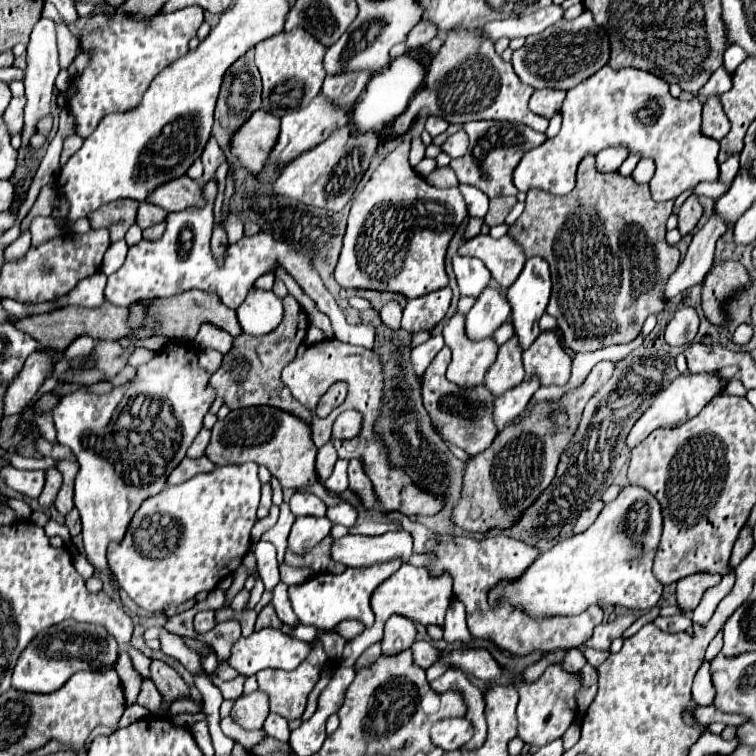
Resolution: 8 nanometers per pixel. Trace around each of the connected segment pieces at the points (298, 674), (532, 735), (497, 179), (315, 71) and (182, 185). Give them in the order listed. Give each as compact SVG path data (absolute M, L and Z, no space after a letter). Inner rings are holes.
M314 642L313 649L308 655L306 661L300 663L300 667L296 667L294 671L280 671L280 669L262 669L260 675L256 677L258 679L258 689L264 691L268 697L270 697L270 711L274 713L280 713L282 717L286 719L296 719L304 713L306 709L306 699L308 699L308 693L312 691L312 687L316 685L318 677L320 677L320 671L322 671L322 665L328 661L324 649L320 642Z
M560 663L550 665L536 681L526 681L522 677L522 671L510 673L508 681L518 689L520 703L518 703L518 737L538 749L558 737L564 735L564 731L572 725L578 703L576 693L582 689L582 675L580 671L566 671Z
M470 121L464 125L464 131L470 137L468 153L464 157L452 159L458 161L458 181L482 189L488 193L488 197L518 195L518 189L512 185L512 169L516 169L526 151L546 141L546 133L538 133L526 125L508 121Z
M300 27L292 29L290 33L268 37L268 41L256 45L256 65L262 75L262 109L274 117L282 117L288 111L296 111L308 105L308 101L318 95L326 77L322 67L324 53L326 47Z
M188 175L178 177L176 181L166 181L160 189L154 189L148 195L148 203L158 205L166 211L182 211L192 205L204 205L202 183L192 181Z

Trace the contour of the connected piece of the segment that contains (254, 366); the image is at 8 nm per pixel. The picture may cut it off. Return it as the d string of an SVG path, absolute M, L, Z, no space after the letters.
M286 295L282 301L284 301L284 321L264 337L248 337L246 333L234 337L230 351L224 353L222 357L222 365L210 377L210 385L214 387L216 397L222 397L224 405L228 405L230 409L240 409L250 405L274 405L310 421L310 411L304 405L300 405L292 397L292 393L288 393L288 387L280 381L280 373L284 365L288 365L288 361L296 357L296 349L306 337L308 317L302 305L292 295Z

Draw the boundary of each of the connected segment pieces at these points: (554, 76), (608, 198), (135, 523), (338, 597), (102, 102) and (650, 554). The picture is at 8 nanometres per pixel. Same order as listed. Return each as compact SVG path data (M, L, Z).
M584 11L574 21L560 19L556 25L550 25L542 33L526 37L526 43L518 51L514 51L512 65L516 75L534 89L552 87L566 91L604 67L608 63L608 55L610 45L606 33L594 23L592 13Z
M592 155L584 157L584 161L580 163L578 177L576 177L576 187L568 195L556 197L556 195L544 193L540 189L530 189L528 191L526 209L520 215L520 219L510 227L508 235L512 235L512 239L522 247L522 251L524 251L526 257L544 257L548 261L550 273L552 273L552 297L550 297L550 303L548 303L546 311L556 317L558 327L564 331L564 343L574 353L596 351L596 349L602 349L602 347L612 345L612 343L628 343L628 341L632 341L640 333L642 323L644 323L644 319L648 315L658 315L660 311L666 309L668 301L664 301L664 285L666 285L668 277L676 271L676 267L680 263L678 249L672 247L672 245L668 245L666 239L664 239L664 235L666 235L666 219L672 213L672 205L674 205L674 201L654 201L650 197L648 185L638 185L638 183L634 183L632 177L622 177L618 173L600 173L600 171L596 171Z
M256 463L224 465L148 497L136 511L126 537L108 547L108 563L120 589L148 613L164 613L166 607L180 605L196 597L200 591L216 589L224 577L232 575L242 565L242 559L250 549L250 529L256 523L260 485Z
M394 559L394 561L372 565L366 569L346 569L340 575L332 575L332 573L314 575L312 579L308 579L300 585L288 587L288 597L290 597L292 609L300 623L314 625L318 629L332 629L334 625L348 619L358 619L366 627L370 627L374 623L370 597L380 583L384 583L392 573L396 573L400 569L400 565L402 565L402 561Z
M198 5L178 9L174 13L160 13L148 25L134 21L110 21L102 13L88 19L82 31L82 47L92 49L92 63L78 77L78 93L68 101L76 117L80 137L88 137L108 113L122 113L140 103L144 89L152 79L166 69L172 61L188 53L188 41L196 37L198 27L204 23L204 9Z
M626 485L612 503L606 503L598 519L584 533L572 535L566 541L548 549L546 553L538 555L538 559L520 577L512 581L498 581L488 591L488 601L492 607L500 605L502 601L508 601L510 605L516 605L534 619L578 615L590 605L600 605L600 607L620 605L628 609L646 611L658 603L664 589L664 585L660 585L660 581L656 581L652 573L652 563L660 547L660 537L662 537L662 513L656 497L642 487Z

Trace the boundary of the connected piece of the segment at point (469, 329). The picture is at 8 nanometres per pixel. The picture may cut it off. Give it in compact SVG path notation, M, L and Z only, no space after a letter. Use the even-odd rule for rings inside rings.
M488 287L466 315L466 335L470 341L482 341L506 323L508 317L510 305L506 297L496 287Z

